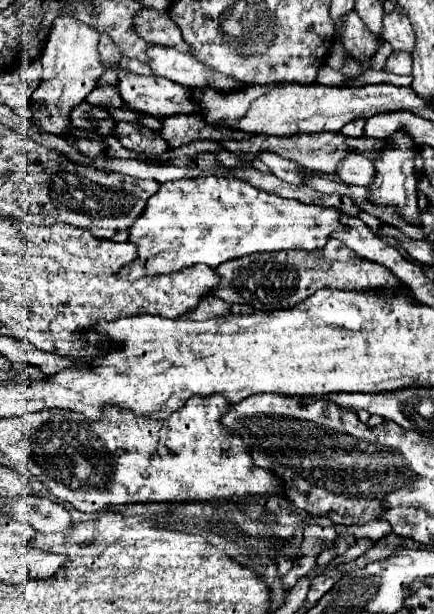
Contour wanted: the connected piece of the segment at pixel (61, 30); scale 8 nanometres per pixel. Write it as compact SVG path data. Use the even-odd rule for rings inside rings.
M59 17L59 21L55 21L55 29L49 33L41 57L43 81L29 103L37 129L59 137L69 135L71 109L85 101L85 97L97 87L97 81L105 73L105 67L101 65L101 57L97 51L97 43L99 33L95 33L95 29L89 29L89 25L71 21L71 17Z

